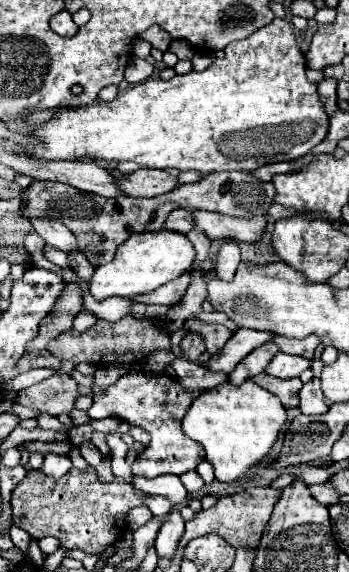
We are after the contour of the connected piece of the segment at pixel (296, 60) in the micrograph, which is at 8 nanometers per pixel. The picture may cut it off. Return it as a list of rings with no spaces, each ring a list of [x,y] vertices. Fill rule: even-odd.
[[[274,19],[268,27],[252,33],[244,41],[234,41],[226,47],[222,59],[206,71],[190,71],[186,75],[176,75],[168,81],[148,79],[126,91],[122,91],[114,101],[102,103],[92,101],[92,105],[60,109],[58,115],[40,125],[32,135],[42,143],[36,147],[24,147],[30,155],[42,161],[78,161],[78,159],[104,159],[110,165],[120,161],[134,161],[150,169],[182,167],[180,171],[254,171],[256,167],[296,161],[308,155],[318,143],[328,135],[330,117],[318,99],[316,83],[306,77],[306,59],[300,51],[296,33],[284,19]]]

